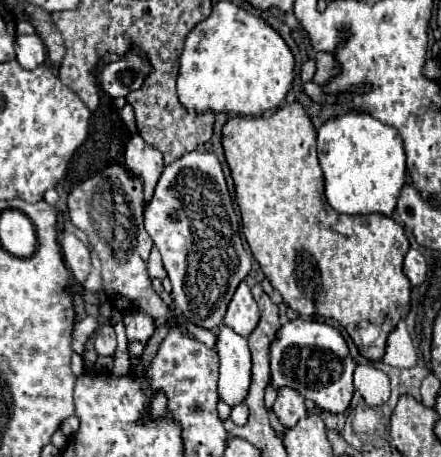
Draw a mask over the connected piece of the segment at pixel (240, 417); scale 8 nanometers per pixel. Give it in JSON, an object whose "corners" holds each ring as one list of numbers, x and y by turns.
{"corners":[[245,403,235,405,235,407,231,409,231,421,233,421,235,425,245,425,245,423,247,423,247,415,249,415,249,409,247,409]]}

